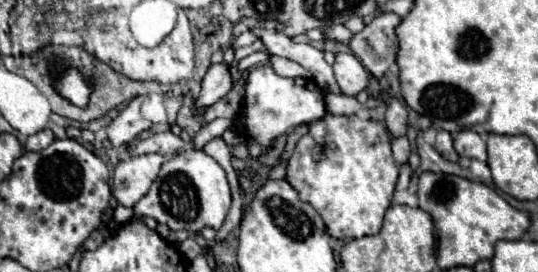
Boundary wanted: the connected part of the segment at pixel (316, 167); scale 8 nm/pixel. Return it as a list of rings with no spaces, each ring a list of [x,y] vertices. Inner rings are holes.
[[[326,112],[324,118],[308,124],[308,132],[296,142],[296,148],[286,166],[286,180],[298,192],[302,202],[308,202],[324,220],[332,238],[354,240],[380,232],[386,208],[392,202],[394,184],[398,180],[398,164],[392,158],[390,134],[386,126],[374,120],[362,120],[356,114],[336,116]]]

